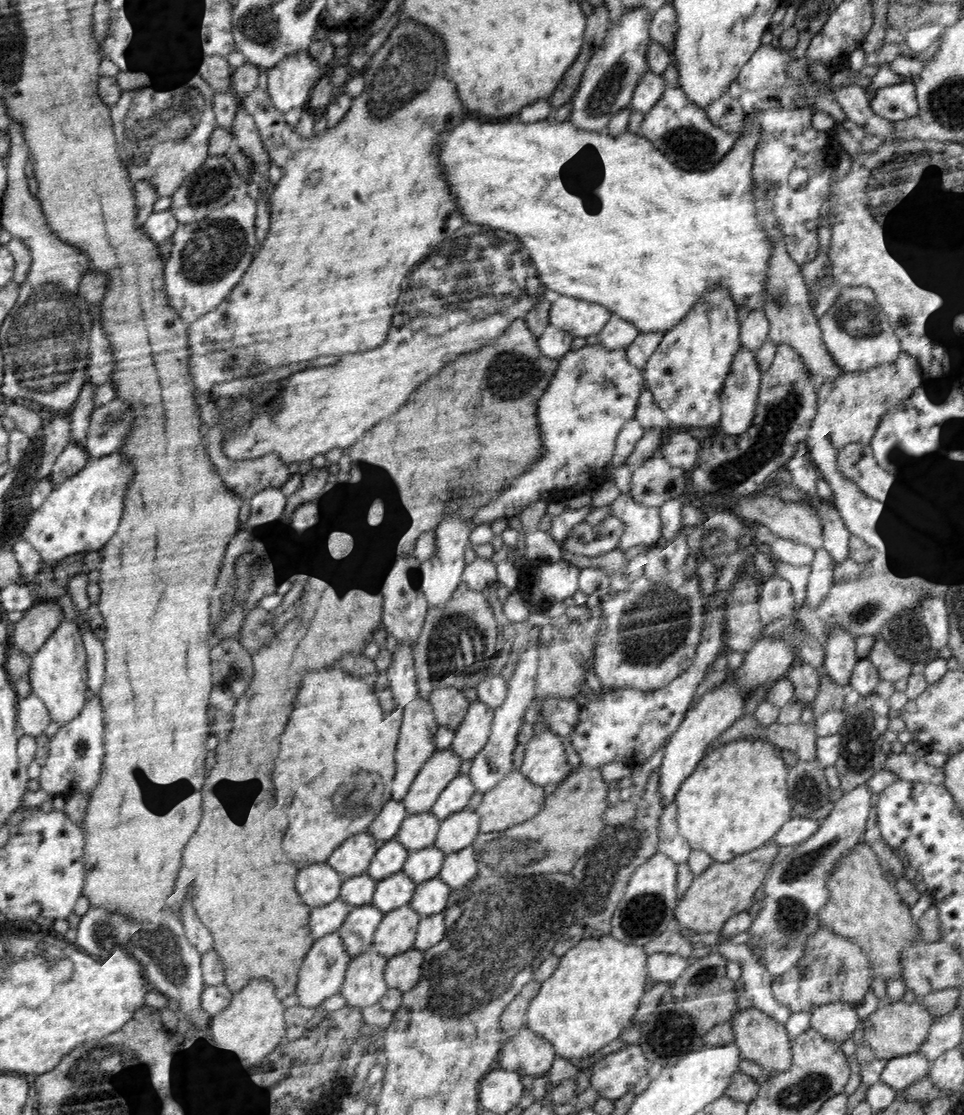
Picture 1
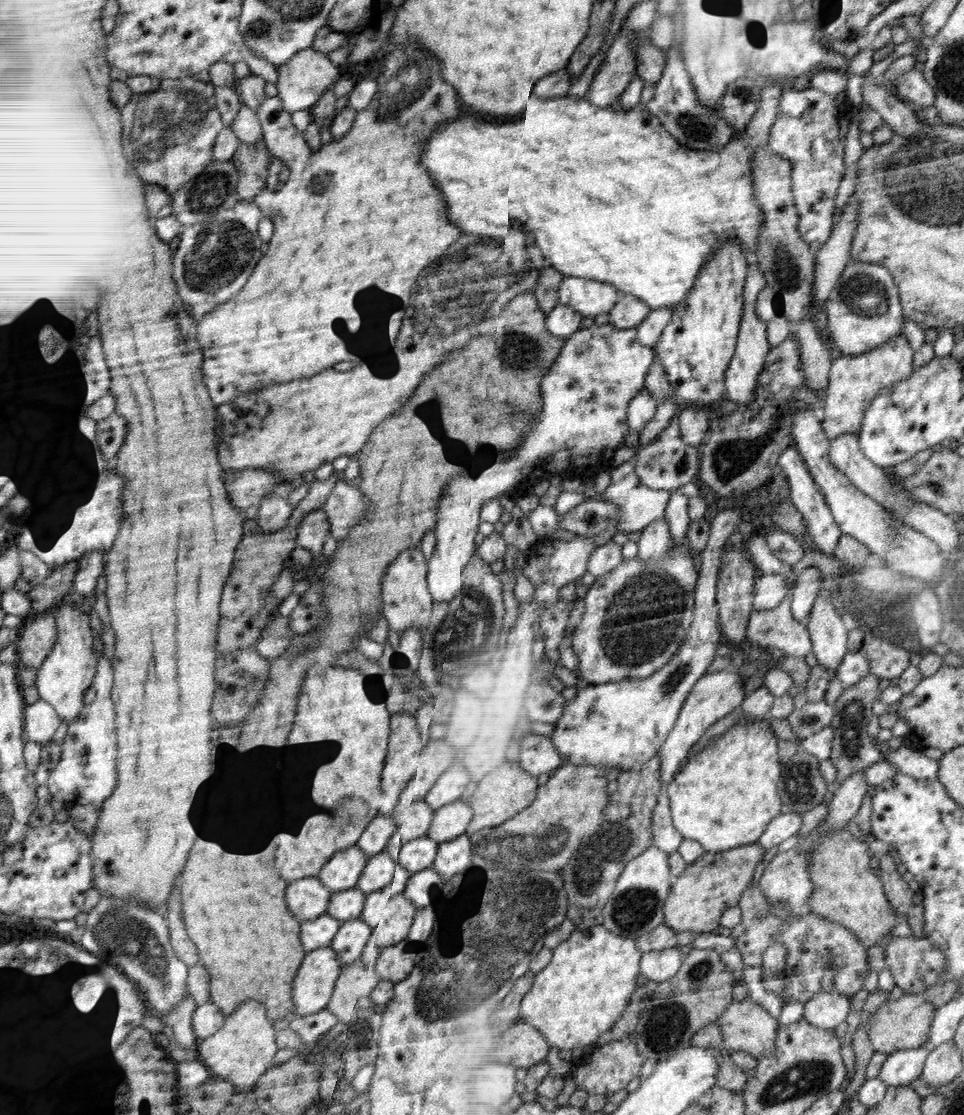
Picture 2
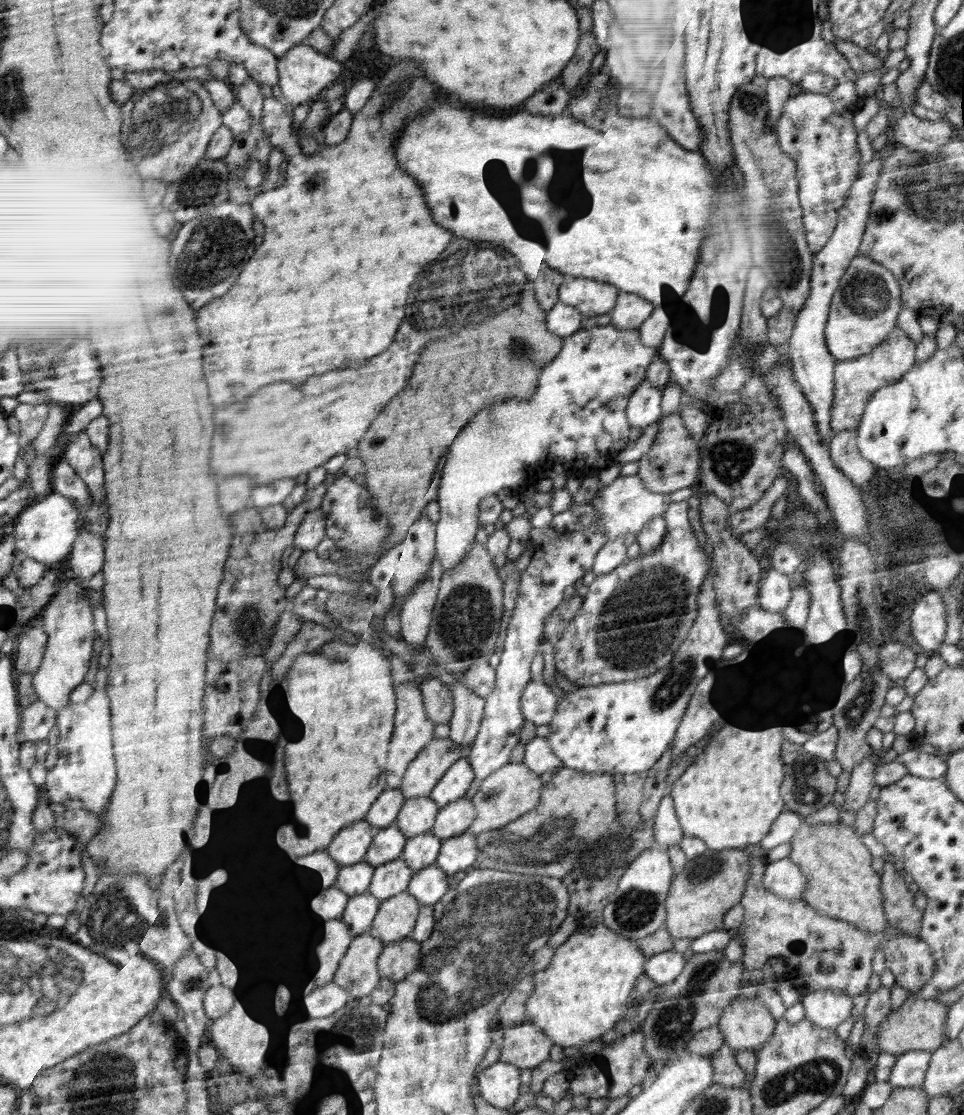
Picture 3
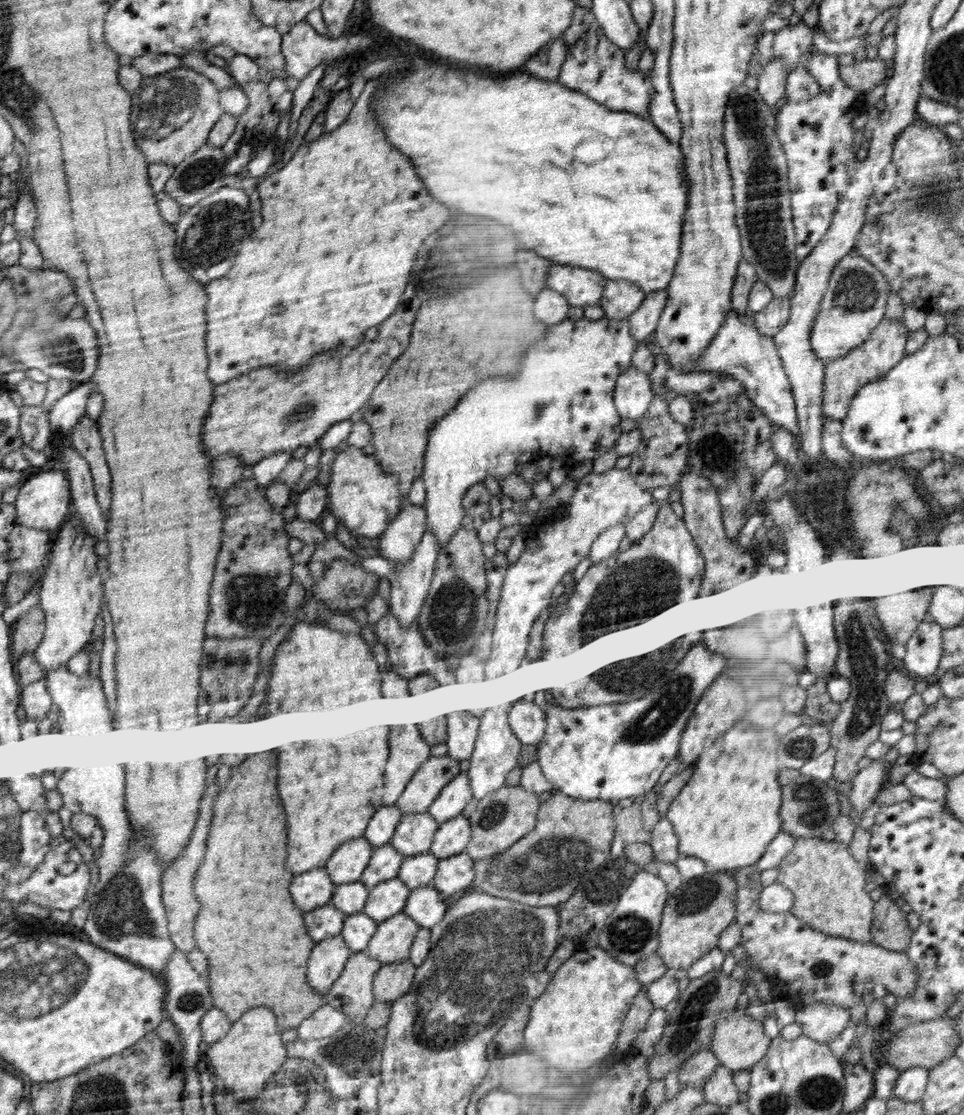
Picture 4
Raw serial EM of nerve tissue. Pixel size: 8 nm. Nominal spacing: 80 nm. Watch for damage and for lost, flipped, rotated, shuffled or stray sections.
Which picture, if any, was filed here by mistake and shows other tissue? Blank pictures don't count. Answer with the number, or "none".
none

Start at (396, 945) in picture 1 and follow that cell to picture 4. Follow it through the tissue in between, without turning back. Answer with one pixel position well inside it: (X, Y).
(392, 940)

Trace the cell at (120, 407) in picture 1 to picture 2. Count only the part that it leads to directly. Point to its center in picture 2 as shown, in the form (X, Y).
(111, 432)

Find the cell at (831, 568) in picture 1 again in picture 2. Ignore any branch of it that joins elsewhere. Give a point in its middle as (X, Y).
(808, 583)

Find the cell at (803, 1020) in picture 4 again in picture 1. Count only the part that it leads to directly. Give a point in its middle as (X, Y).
(837, 1021)

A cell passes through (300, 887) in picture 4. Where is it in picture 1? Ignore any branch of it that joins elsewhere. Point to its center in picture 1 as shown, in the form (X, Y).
(320, 885)

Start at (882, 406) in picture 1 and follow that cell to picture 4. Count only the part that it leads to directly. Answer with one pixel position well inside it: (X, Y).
(865, 364)

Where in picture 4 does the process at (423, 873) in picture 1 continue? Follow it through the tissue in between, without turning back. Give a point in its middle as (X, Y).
(419, 871)

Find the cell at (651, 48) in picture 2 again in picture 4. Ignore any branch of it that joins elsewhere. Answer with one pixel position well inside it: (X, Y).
(613, 16)

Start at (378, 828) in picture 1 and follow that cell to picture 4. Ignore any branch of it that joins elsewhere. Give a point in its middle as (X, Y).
(379, 832)

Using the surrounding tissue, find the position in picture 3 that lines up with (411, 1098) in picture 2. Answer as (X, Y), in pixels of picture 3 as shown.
(415, 1100)

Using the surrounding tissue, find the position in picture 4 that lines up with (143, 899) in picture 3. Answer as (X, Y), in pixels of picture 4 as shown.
(151, 899)

